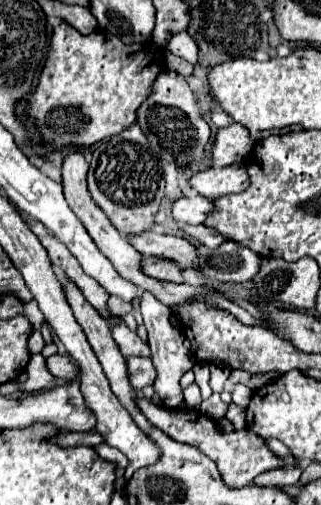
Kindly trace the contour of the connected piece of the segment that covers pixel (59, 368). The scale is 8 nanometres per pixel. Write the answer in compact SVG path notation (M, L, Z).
M52 355L52 357L48 357L48 359L46 359L46 369L48 369L56 379L62 379L62 381L78 377L76 367L74 367L72 361L70 361L68 357L64 357L64 355Z

